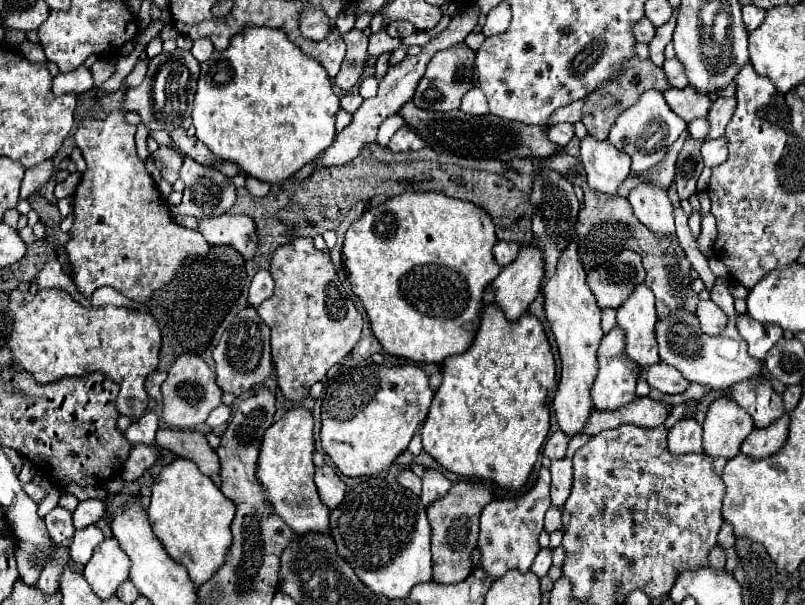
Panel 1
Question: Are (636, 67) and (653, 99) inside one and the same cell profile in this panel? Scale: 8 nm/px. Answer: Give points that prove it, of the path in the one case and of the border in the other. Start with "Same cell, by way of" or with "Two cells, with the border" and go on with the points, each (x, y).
Two cells, with the border (608, 139), (609, 132), (617, 116), (627, 110), (627, 108), (630, 108), (630, 105), (636, 104), (639, 96), (644, 91), (655, 89), (663, 92)

